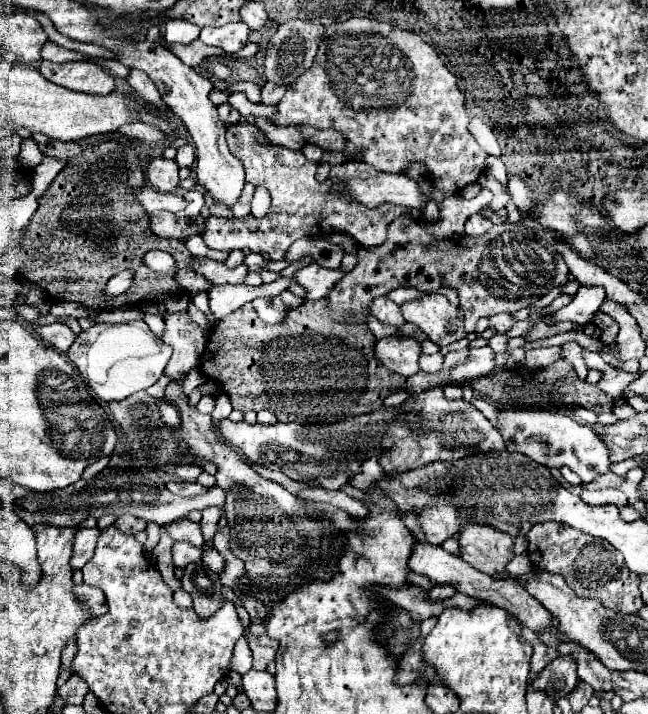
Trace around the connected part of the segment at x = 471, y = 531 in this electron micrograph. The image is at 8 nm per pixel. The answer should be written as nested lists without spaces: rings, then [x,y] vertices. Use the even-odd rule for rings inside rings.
[[[464,524],[458,532],[462,560],[472,564],[472,568],[484,574],[502,574],[508,578],[506,564],[514,558],[512,554],[512,536],[506,532],[494,530],[492,526],[478,526],[478,524]]]

